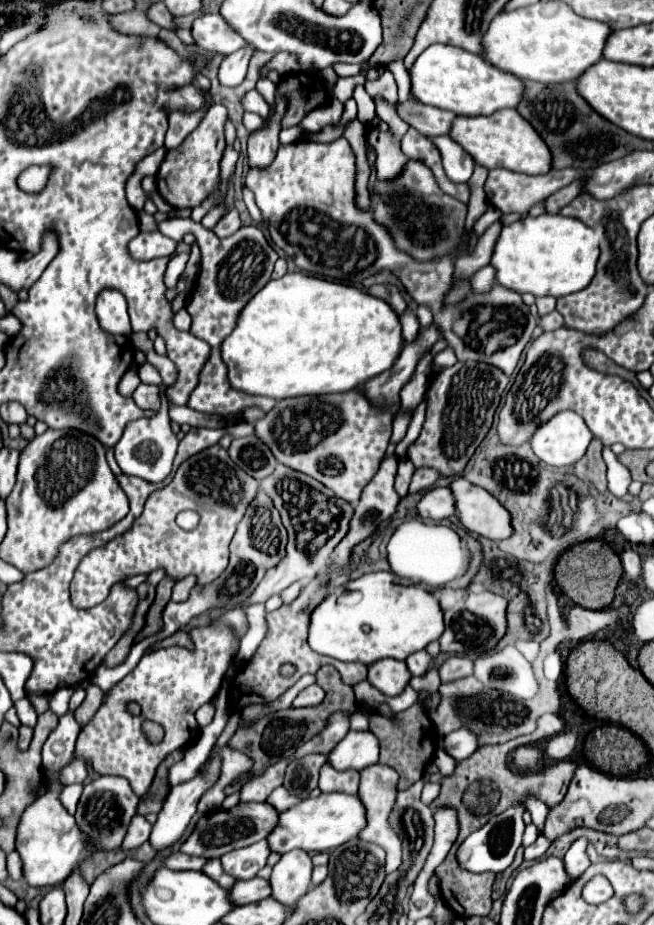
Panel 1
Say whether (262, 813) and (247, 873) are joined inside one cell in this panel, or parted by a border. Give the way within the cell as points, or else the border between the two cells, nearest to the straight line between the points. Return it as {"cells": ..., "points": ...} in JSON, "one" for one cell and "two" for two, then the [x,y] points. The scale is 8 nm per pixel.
{"cells":"two","points":[[220,859],[224,854],[227,854],[232,850],[248,847],[252,844],[255,844],[256,842],[259,842],[260,840],[267,839]]}

